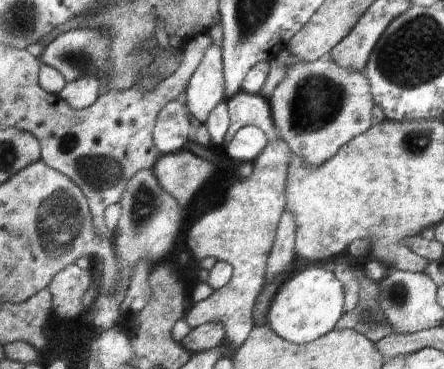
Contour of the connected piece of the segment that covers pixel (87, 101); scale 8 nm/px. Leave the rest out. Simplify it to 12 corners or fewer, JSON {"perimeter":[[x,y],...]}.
{"perimeter":[[95,74],[66,82],[58,94],[73,110],[94,104],[102,94]]}

